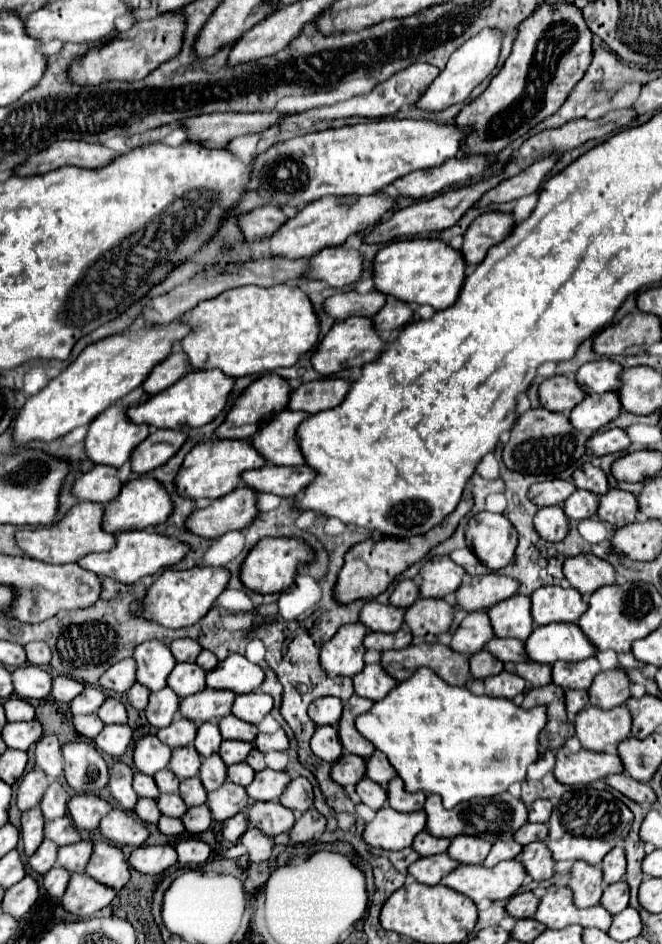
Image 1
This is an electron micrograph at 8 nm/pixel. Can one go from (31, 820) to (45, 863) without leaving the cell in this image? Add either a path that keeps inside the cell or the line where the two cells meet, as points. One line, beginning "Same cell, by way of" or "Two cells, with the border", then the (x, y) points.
Two cells, with the border (28, 857), (31, 857), (36, 852), (36, 849), (40, 847), (42, 841), (45, 838)

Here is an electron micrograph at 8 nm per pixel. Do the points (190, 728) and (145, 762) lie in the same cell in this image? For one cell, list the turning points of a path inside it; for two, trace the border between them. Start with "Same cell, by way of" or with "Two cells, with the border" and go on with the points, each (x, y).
Two cells, with the border (156, 735), (156, 737), (160, 739), (162, 743), (169, 745), (173, 750)

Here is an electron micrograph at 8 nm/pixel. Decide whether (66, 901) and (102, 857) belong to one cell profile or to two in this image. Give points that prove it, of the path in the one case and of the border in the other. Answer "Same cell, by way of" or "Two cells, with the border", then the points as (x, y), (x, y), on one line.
Two cells, with the border (85, 872), (90, 877), (92, 877), (92, 879), (95, 879), (98, 883), (101, 883), (106, 887), (112, 888), (117, 892)

